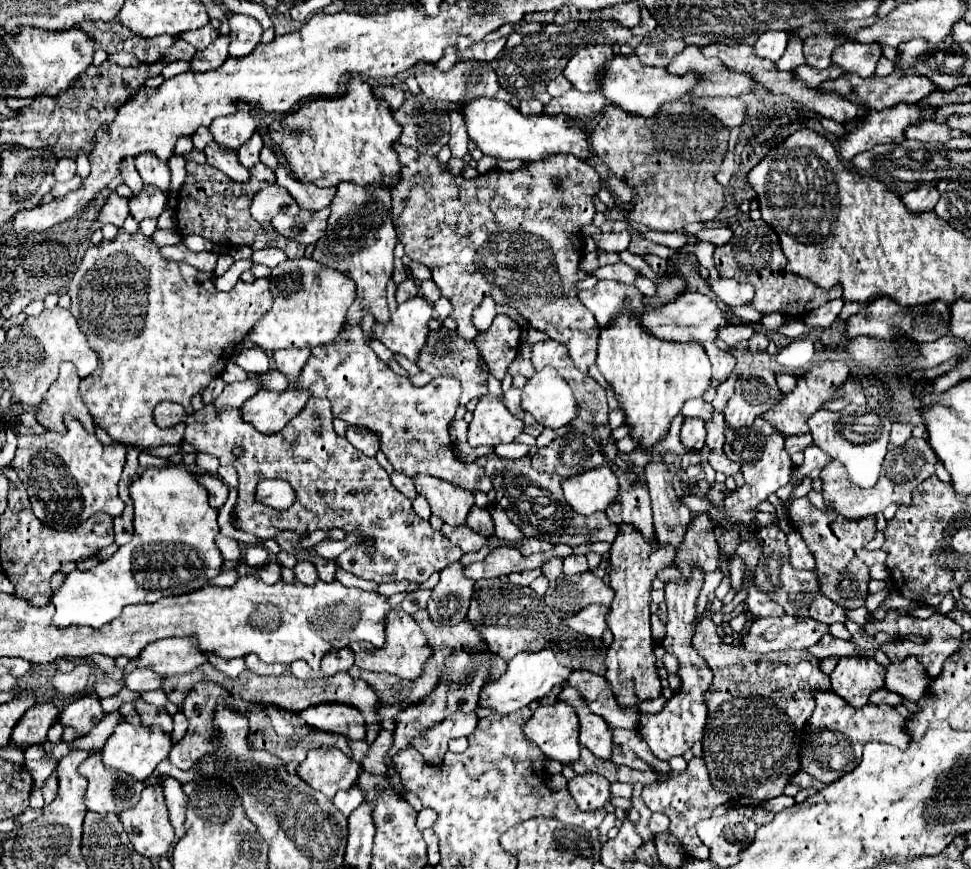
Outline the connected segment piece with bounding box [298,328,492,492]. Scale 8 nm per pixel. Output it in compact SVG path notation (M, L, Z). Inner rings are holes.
M362 328L342 330L338 342L330 342L328 346L312 348L312 354L298 378L298 388L308 390L312 396L328 398L332 402L334 416L342 418L348 424L358 424L378 434L380 450L386 454L396 472L406 476L428 474L442 478L454 486L460 486L470 492L490 492L492 480L484 474L484 470L476 464L466 464L458 460L452 452L452 440L448 434L448 424L454 420L454 412L458 408L460 398L460 382L456 378L434 378L428 386L416 388L408 378L398 376L386 362L382 362L374 350L364 342Z

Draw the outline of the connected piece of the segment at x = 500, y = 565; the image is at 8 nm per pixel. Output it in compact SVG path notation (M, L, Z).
M500 546L492 550L482 562L470 564L464 568L464 576L478 580L478 578L494 578L510 572L524 572L530 568L540 568L548 560L548 556L530 556L522 558L518 548L512 546Z

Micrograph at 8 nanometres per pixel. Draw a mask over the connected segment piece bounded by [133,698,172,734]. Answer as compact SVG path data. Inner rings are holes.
M142 698L137 699L134 703L137 712L140 712L141 723L143 726L162 726L166 734L172 732L172 720L168 720L166 716L162 716L158 712L158 708L144 702ZM168 720L168 722L166 722Z

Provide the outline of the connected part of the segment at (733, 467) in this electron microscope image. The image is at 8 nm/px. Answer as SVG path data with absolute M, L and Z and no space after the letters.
M710 454L710 466L716 472L722 472L724 476L736 476L740 472L740 466L732 462L726 454Z

